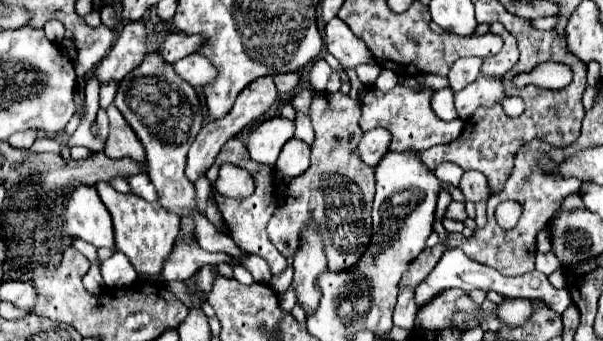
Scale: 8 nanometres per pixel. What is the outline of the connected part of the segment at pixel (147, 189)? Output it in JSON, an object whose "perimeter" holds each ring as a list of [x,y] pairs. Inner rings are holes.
{"perimeter":[[[130,174],[130,176],[126,176],[126,182],[130,184],[130,192],[138,194],[144,200],[156,200],[156,190],[154,190],[154,186],[146,174],[144,176],[142,174]]]}

